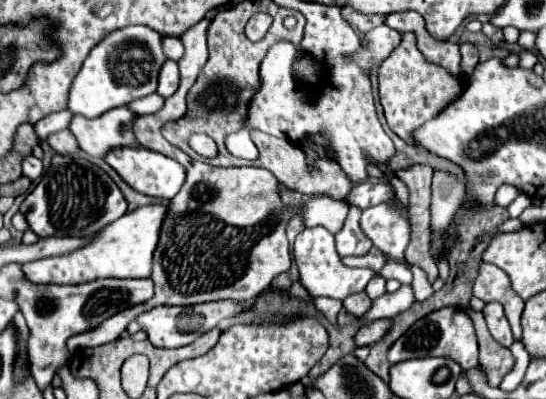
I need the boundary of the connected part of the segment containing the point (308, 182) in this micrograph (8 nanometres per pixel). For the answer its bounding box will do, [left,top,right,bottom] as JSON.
[250,130,352,200]

